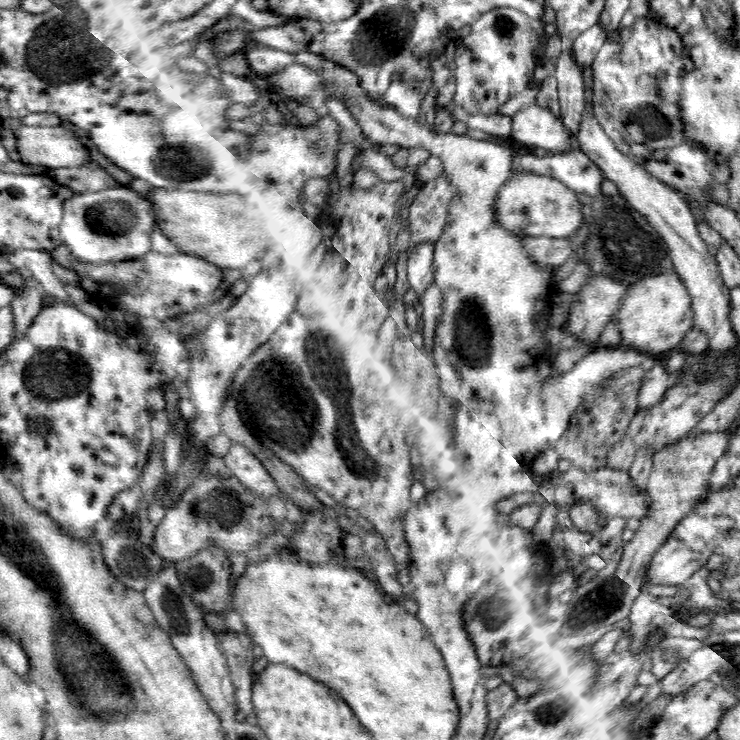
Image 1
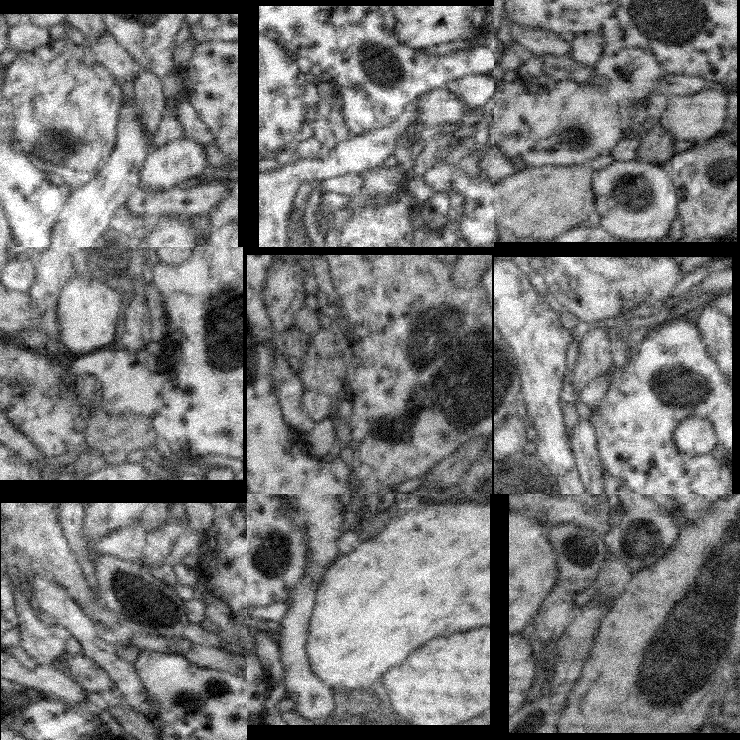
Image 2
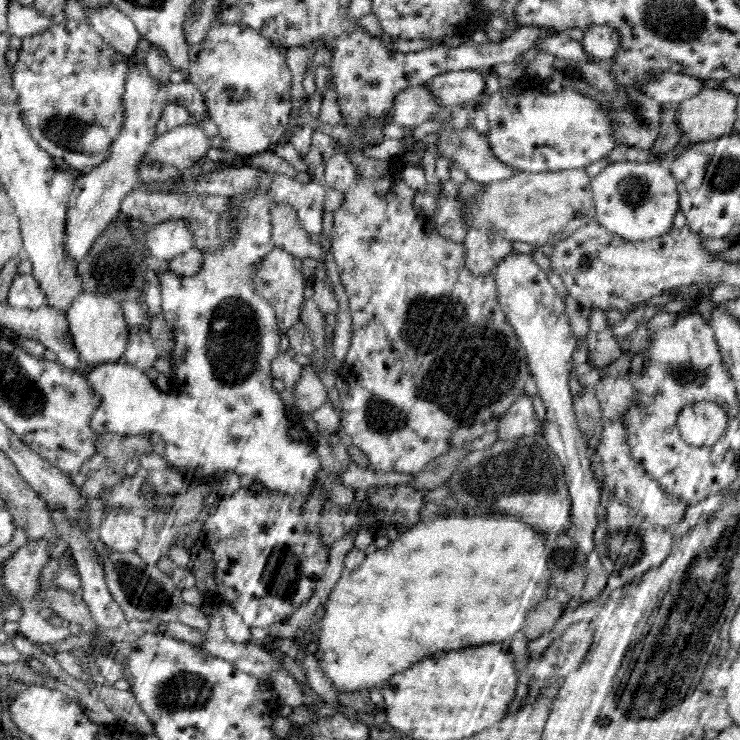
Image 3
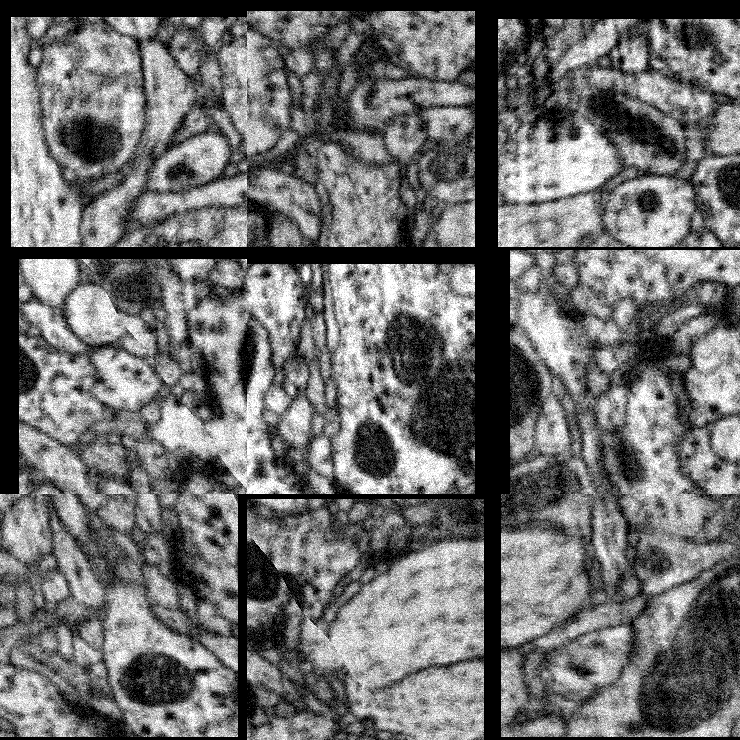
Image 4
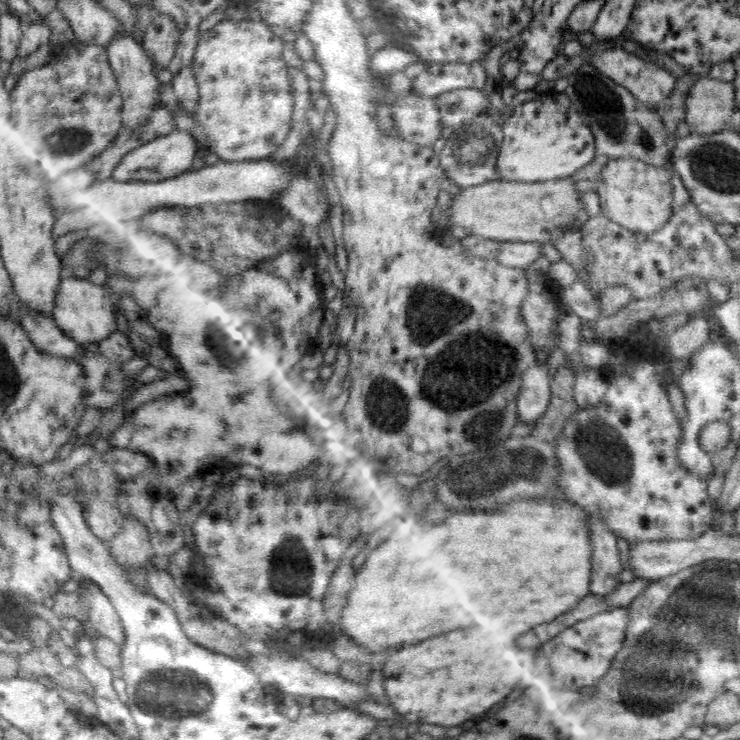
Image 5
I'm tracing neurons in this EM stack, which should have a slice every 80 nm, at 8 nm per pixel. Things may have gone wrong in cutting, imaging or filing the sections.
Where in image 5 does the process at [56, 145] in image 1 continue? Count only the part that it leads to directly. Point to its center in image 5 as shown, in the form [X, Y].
[706, 106]

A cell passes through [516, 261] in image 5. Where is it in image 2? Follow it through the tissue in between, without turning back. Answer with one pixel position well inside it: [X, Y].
[466, 271]

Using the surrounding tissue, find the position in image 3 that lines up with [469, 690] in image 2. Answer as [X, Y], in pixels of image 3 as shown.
[473, 706]

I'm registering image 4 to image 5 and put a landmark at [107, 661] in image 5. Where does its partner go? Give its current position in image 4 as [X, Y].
[92, 643]

